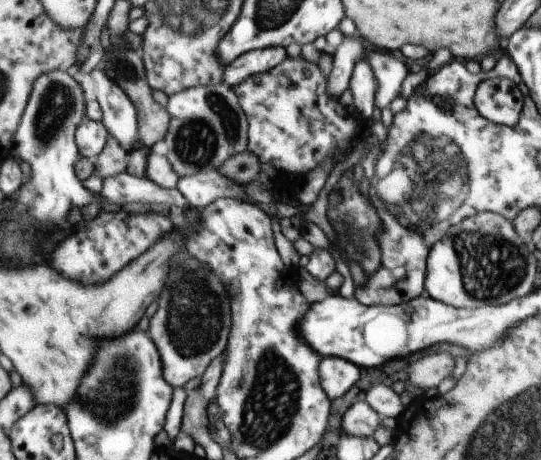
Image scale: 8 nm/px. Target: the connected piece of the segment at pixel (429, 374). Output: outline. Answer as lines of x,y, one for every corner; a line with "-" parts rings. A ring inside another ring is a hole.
448,352
426,354
420,360
408,364
404,370
405,378
411,386
423,391
437,388
452,373
454,363
454,357

